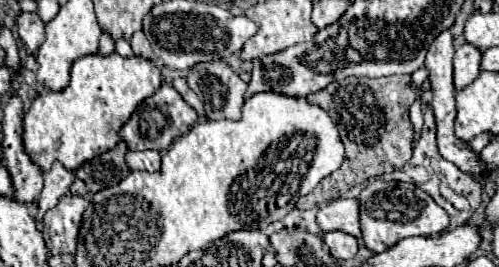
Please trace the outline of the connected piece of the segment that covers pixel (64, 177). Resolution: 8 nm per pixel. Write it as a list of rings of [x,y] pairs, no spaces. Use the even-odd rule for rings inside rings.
[[[55,161],[53,167],[51,167],[51,171],[43,173],[43,181],[45,181],[45,187],[41,191],[39,209],[37,209],[37,215],[35,215],[37,221],[41,221],[43,215],[49,209],[53,209],[61,197],[65,197],[69,193],[71,183],[75,181],[75,173],[73,171],[67,171],[61,163]]]

